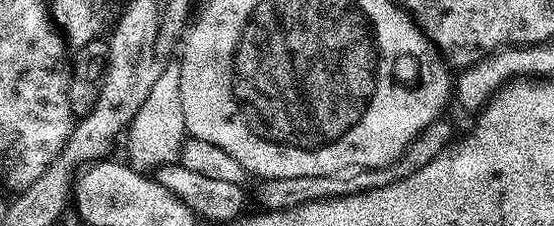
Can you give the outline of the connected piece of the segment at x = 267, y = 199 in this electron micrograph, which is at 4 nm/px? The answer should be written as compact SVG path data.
M438 120L429 125L419 137L407 147L404 154L391 166L381 166L378 170L350 170L346 174L331 176L291 176L290 178L267 178L256 183L257 198L266 209L285 210L288 206L302 206L305 202L318 202L324 198L343 198L346 194L366 194L368 190L383 188L398 178L407 178L423 164L435 160L446 146L454 141L453 126L446 120Z

